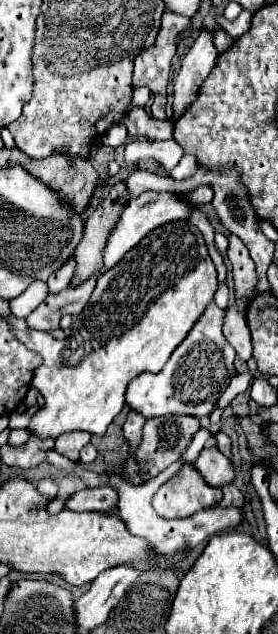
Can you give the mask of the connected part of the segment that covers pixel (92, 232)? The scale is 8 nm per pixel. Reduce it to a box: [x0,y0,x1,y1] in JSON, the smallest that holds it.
[68,181,130,287]

